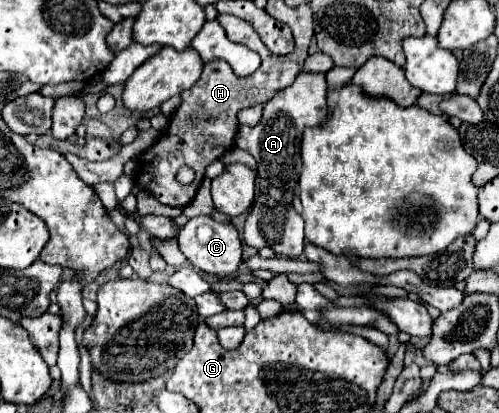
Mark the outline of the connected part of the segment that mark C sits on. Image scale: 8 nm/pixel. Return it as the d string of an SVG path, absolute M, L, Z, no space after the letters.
M210 216L190 218L178 232L178 244L182 254L192 262L196 270L214 274L218 278L232 278L242 262L242 240L238 230L230 222L216 222Z

